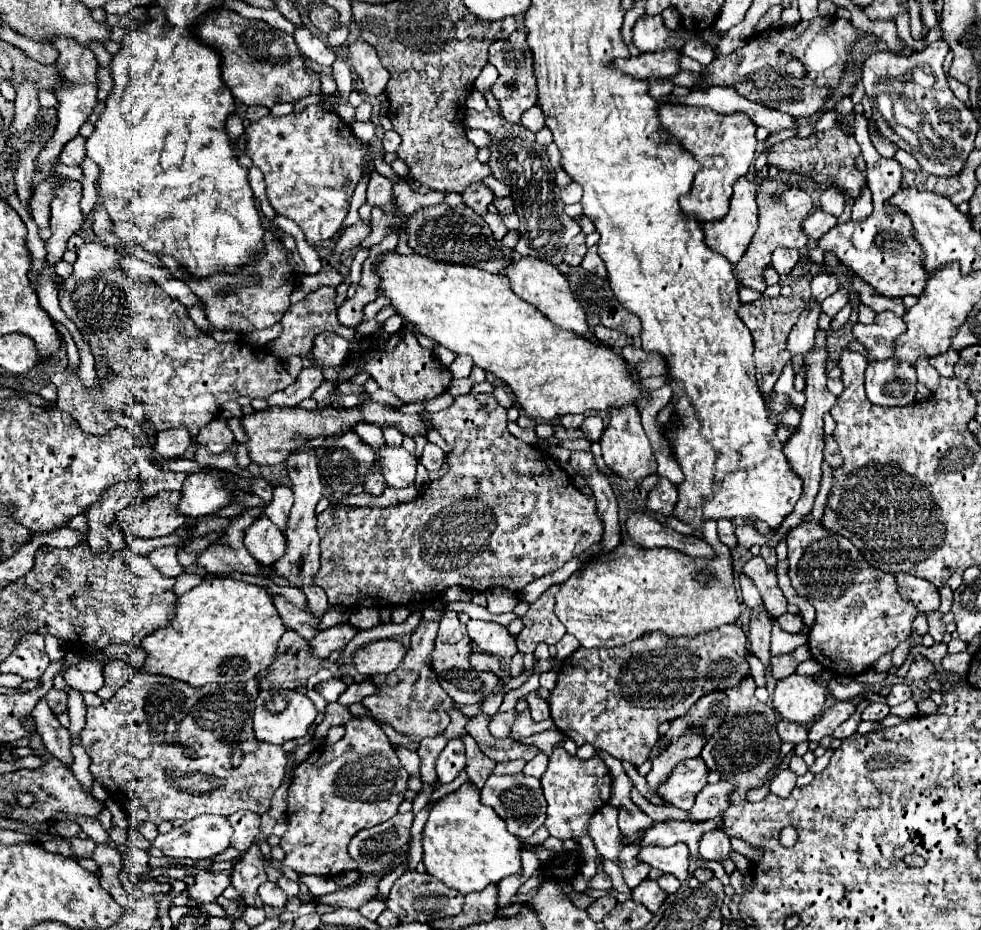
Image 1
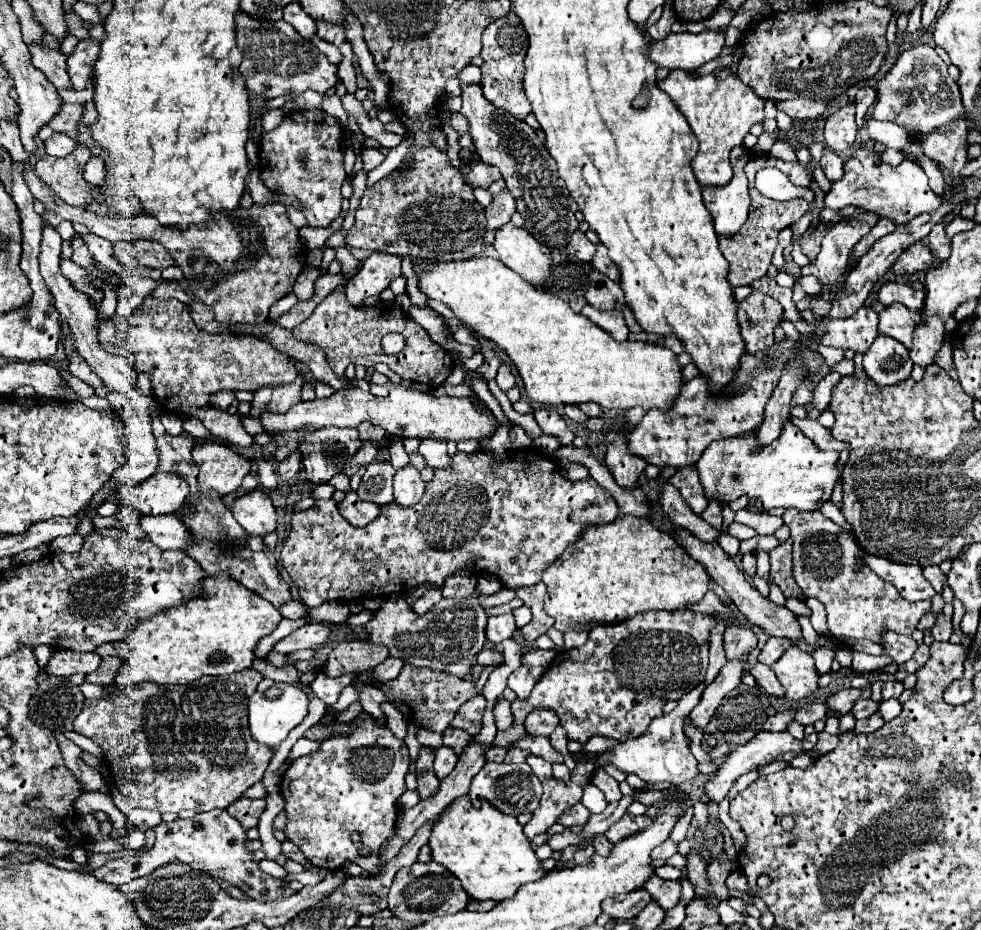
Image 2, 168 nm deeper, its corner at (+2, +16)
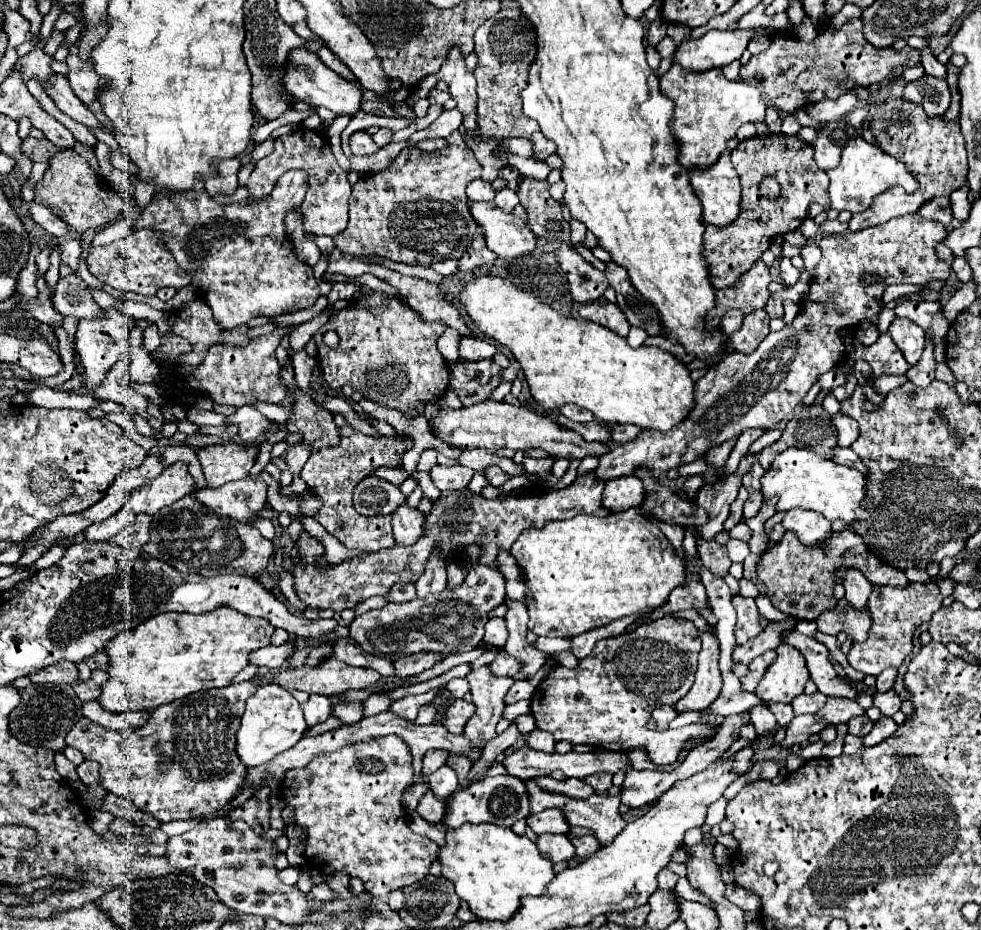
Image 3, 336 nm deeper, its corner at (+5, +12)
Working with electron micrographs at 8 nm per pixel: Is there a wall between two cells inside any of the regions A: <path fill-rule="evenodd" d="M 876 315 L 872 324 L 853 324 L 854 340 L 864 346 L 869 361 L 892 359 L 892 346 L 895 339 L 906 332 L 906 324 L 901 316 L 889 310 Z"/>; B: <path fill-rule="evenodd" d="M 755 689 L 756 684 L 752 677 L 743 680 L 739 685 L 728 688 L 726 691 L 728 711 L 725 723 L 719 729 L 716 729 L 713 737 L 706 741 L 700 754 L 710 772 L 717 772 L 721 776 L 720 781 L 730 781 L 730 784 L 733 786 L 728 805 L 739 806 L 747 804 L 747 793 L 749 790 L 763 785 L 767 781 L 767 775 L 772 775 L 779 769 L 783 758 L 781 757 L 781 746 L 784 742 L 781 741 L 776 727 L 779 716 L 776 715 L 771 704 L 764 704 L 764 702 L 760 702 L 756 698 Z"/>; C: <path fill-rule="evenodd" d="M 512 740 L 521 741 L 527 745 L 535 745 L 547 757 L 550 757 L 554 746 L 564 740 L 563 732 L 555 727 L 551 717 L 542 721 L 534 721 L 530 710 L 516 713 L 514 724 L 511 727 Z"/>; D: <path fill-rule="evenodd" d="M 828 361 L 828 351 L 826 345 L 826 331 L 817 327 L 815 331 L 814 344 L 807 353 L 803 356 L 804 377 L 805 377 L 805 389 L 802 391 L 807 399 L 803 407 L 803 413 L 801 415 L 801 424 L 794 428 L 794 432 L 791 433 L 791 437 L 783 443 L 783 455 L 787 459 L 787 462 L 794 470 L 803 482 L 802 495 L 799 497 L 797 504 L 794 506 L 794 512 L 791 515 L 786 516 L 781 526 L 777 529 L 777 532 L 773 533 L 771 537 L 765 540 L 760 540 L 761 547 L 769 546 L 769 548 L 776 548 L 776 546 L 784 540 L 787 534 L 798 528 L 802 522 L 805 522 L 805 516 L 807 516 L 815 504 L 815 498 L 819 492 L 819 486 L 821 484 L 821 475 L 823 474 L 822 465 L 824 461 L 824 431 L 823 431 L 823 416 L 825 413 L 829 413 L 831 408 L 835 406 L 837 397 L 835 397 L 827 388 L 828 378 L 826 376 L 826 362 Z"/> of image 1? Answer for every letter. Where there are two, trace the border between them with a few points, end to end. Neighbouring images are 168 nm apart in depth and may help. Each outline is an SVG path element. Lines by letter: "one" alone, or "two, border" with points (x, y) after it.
A: one
B: one
C: two, border (554, 727), (536, 733), (519, 740)
D: one

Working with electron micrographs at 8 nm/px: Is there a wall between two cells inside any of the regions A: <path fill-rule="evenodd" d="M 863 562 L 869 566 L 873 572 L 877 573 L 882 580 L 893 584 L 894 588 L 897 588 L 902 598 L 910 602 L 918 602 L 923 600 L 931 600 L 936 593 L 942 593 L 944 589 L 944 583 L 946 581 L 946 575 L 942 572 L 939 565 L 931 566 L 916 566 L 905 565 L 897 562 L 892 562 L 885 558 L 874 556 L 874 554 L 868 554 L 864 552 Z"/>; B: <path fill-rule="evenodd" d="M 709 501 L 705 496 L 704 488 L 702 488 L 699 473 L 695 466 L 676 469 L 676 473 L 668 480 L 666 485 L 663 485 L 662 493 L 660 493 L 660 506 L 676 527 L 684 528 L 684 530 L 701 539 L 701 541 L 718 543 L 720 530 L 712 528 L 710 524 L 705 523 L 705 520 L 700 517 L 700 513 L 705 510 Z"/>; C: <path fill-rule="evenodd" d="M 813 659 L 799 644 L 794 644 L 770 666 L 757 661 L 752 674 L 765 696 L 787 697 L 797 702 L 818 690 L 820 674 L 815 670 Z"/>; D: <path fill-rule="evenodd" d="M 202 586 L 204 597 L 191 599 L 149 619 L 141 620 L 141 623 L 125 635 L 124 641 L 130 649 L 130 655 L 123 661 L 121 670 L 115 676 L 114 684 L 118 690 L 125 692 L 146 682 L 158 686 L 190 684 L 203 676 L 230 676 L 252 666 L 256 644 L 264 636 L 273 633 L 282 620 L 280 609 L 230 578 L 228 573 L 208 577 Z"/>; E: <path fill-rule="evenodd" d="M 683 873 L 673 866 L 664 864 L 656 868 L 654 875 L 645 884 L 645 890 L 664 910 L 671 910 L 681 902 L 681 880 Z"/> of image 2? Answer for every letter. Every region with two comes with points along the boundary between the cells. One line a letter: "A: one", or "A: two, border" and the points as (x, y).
A: two, border (922, 567), (922, 575), (936, 592)
B: two, border (668, 483), (679, 492), (681, 498), (699, 515)
C: two, border (770, 666), (770, 670), (776, 676), (786, 696)
D: one
E: two, border (654, 875), (667, 880), (680, 880)

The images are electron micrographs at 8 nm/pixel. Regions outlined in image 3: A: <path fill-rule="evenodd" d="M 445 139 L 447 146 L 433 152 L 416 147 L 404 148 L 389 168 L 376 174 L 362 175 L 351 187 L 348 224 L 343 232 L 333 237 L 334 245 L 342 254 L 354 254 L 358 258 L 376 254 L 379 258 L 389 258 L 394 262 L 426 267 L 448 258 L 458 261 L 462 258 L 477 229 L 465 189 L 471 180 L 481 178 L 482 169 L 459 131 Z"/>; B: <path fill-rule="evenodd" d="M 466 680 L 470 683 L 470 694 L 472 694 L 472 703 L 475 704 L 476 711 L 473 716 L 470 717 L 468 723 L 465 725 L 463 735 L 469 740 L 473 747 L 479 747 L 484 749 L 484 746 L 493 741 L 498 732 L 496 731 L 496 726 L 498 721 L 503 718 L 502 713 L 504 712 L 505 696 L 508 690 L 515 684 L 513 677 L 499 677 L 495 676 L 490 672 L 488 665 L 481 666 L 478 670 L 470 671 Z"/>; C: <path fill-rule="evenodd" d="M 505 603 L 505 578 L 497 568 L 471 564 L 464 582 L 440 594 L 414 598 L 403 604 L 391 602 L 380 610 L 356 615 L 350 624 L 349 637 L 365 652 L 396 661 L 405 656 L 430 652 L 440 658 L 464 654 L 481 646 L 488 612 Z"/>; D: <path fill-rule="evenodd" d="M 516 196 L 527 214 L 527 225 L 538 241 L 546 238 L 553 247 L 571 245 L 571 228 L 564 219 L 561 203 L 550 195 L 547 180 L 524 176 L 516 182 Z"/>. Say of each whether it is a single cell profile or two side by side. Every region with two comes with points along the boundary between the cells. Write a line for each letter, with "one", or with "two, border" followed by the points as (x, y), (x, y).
A: one
B: one
C: one
D: one

